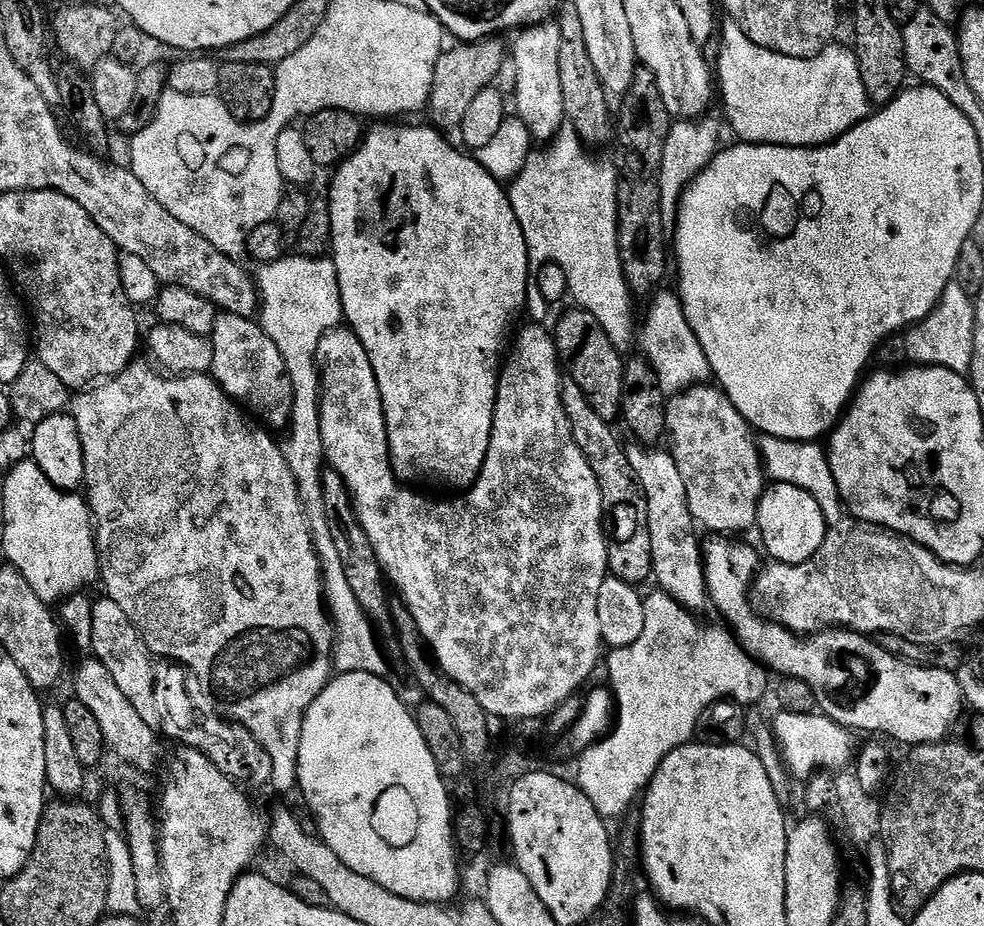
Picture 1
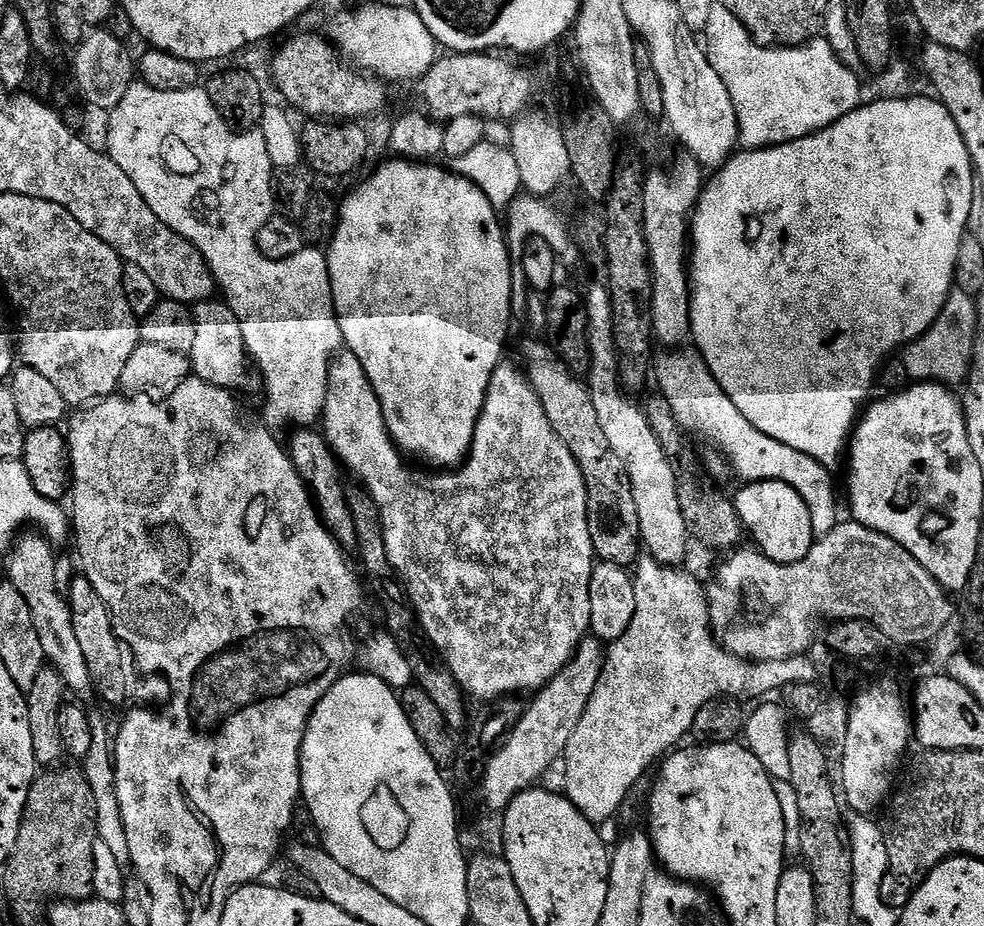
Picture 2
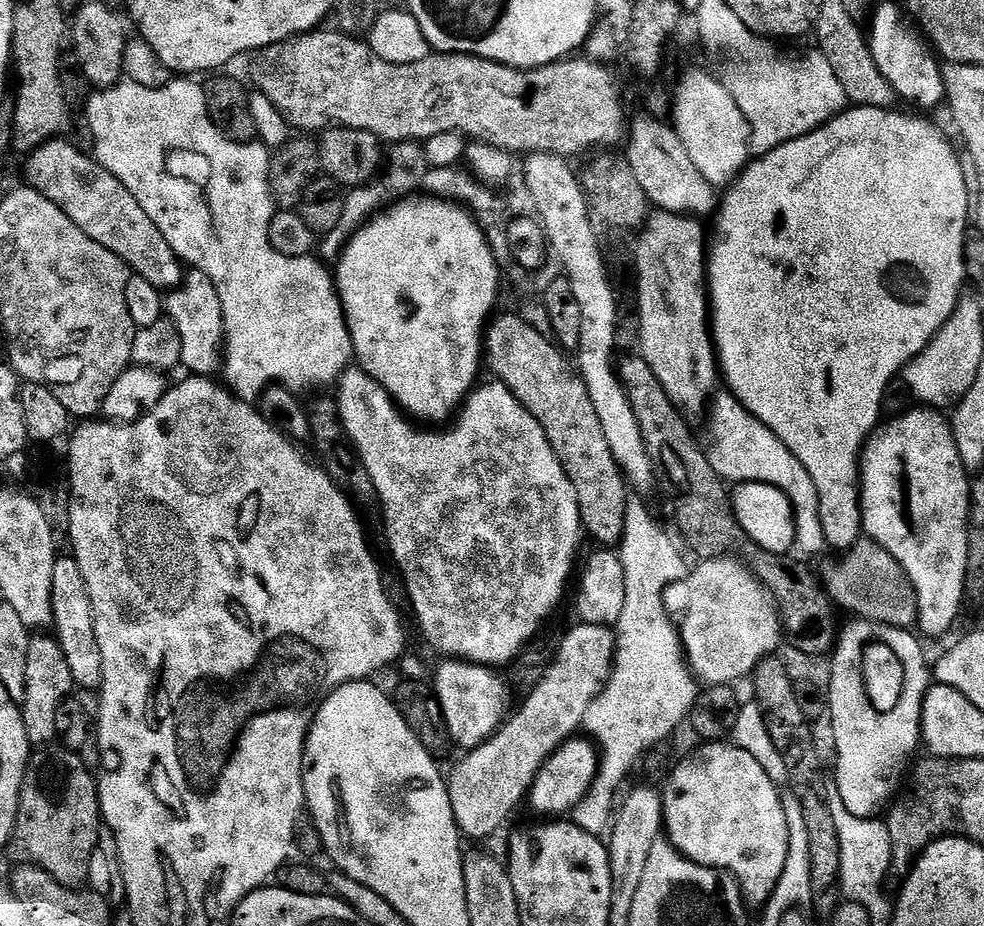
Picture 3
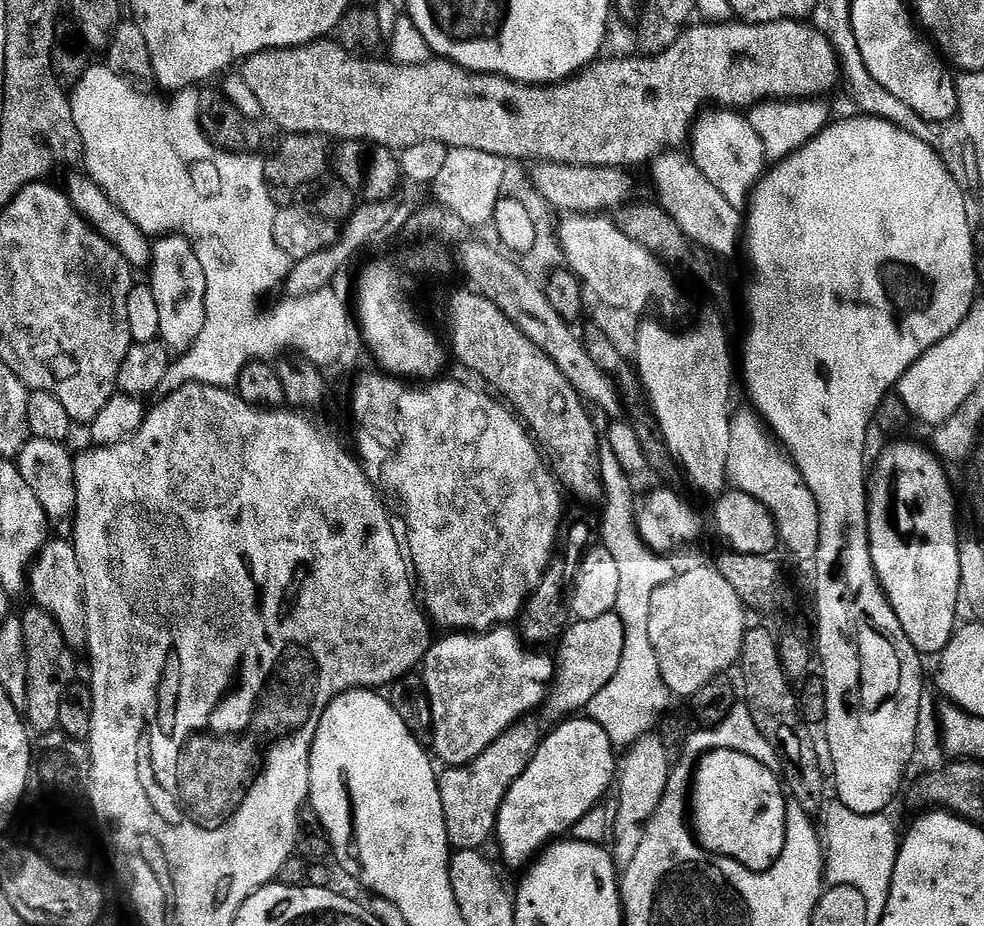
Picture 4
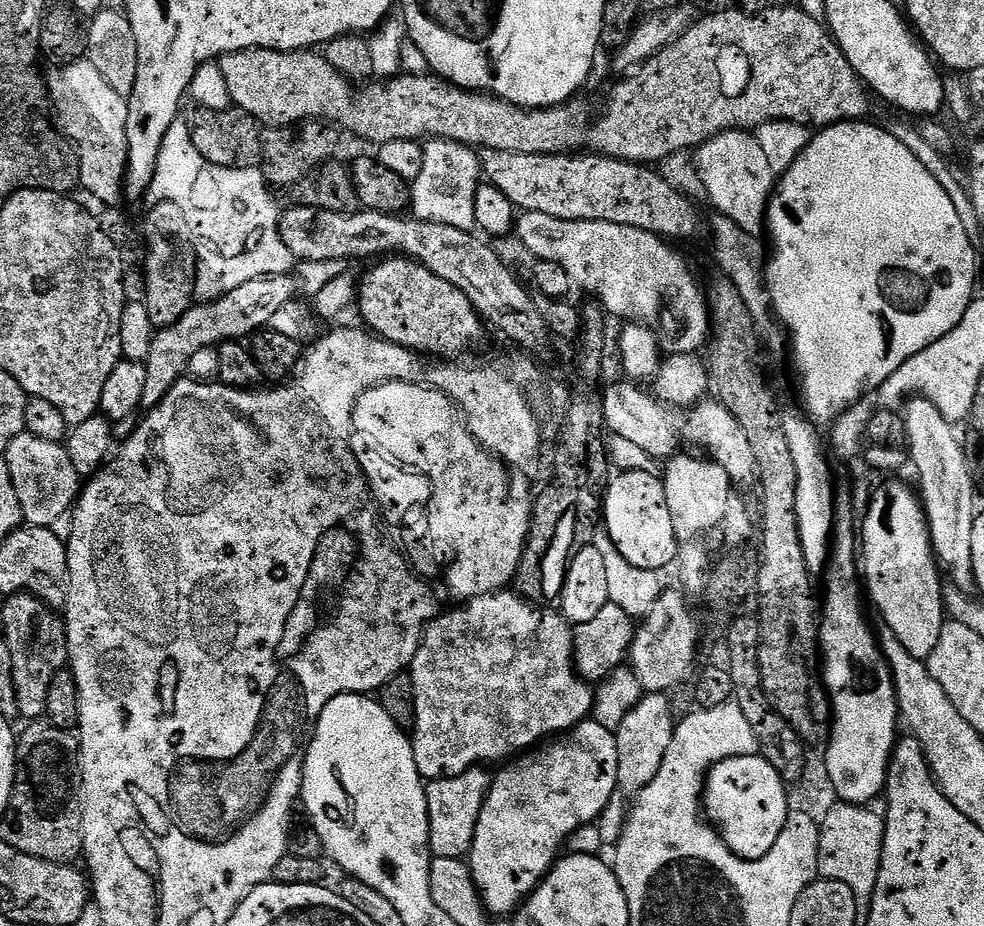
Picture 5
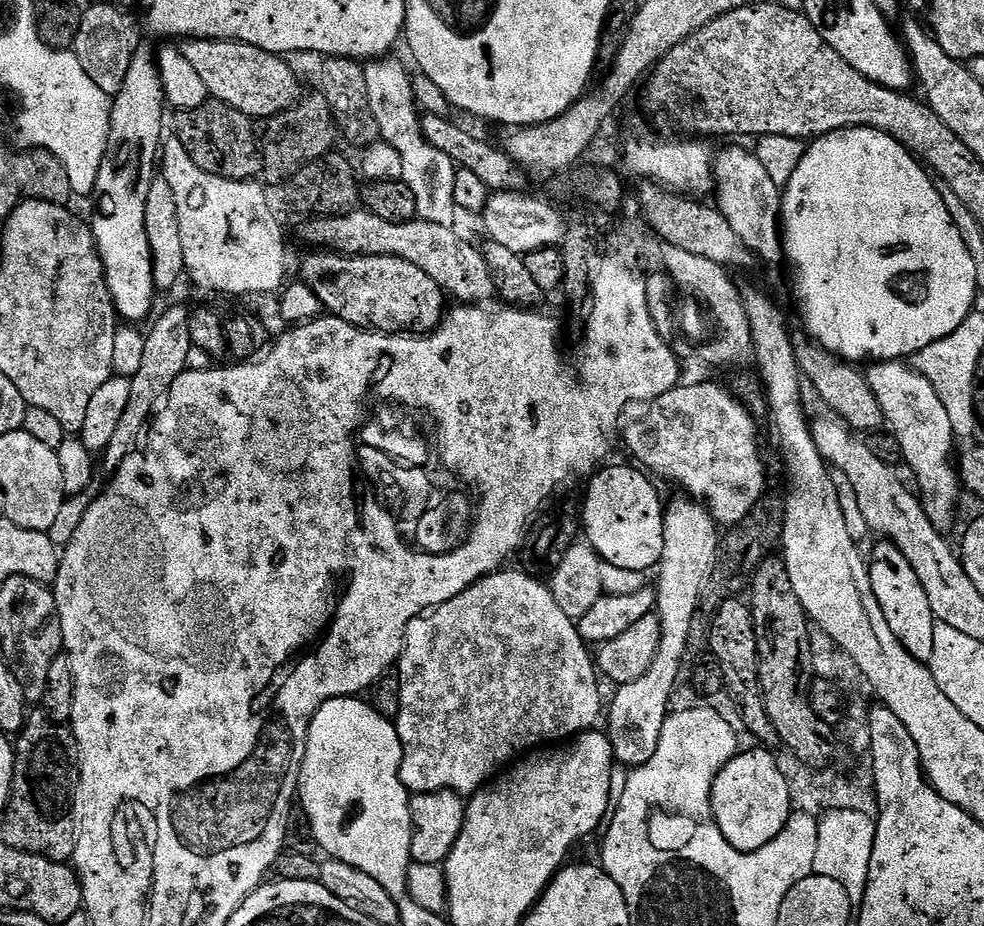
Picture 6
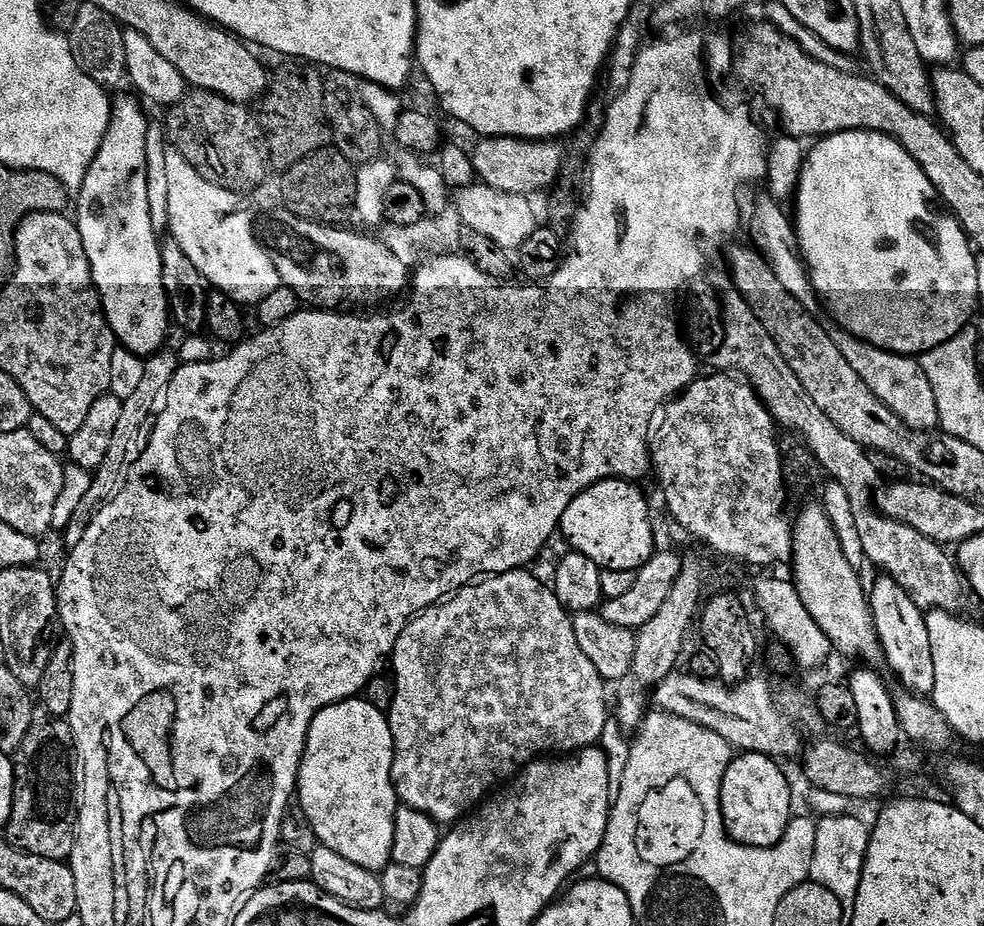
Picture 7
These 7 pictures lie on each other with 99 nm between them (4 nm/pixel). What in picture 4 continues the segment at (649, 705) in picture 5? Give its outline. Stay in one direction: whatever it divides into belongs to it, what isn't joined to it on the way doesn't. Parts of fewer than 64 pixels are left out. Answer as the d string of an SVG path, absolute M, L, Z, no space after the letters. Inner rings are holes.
M647 734L627 745L625 756L618 760L618 771L614 777L614 796L620 801L616 804L616 821L610 824L610 832L616 835L616 852L621 858L632 855L632 850L638 846L638 842L644 833L644 826L654 810L664 788L668 785L670 775L670 763L668 764L669 749L665 748L656 734Z

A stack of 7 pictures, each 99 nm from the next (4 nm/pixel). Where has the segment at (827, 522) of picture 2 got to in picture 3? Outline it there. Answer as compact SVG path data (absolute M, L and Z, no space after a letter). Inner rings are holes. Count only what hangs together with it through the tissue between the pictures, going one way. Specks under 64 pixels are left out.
M717 391L710 401L710 412L711 408L712 445L707 445L706 451L708 460L720 479L732 486L764 483L777 487L792 503L793 518L796 520L795 551L804 558L825 551L822 518L818 510L818 490L806 466L802 466L802 462L794 458L791 450L757 416L752 416L746 411L731 391Z

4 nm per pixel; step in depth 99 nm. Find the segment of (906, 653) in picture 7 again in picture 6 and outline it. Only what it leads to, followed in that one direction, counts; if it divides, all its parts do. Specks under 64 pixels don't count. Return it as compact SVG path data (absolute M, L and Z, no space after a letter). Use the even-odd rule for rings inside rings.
M880 542L880 545L870 552L870 563L868 564L870 582L874 590L874 598L878 598L878 606L898 642L916 660L928 662L934 650L934 632L938 623L932 615L930 598L926 596L926 590L913 570L906 554L900 551L891 542Z

